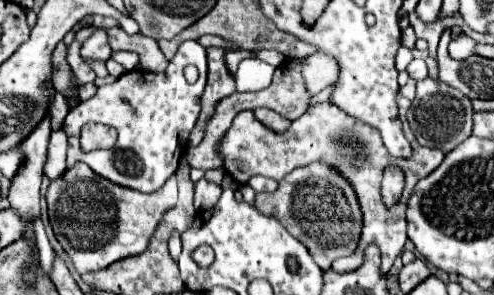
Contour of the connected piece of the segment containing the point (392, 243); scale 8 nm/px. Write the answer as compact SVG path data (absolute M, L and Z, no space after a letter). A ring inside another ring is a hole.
M401 94L397 96L397 108L399 108L399 120L403 122L403 134L405 138L411 142L413 154L411 158L393 158L389 156L389 152L383 146L383 140L379 136L379 130L371 128L369 124L363 124L361 120L353 120L349 118L345 112L341 112L335 104L331 102L319 102L313 108L309 108L305 114L297 120L291 122L290 129L286 134L273 132L271 128L265 128L251 110L243 110L239 112L239 116L233 120L233 126L229 128L229 132L225 134L223 142L221 142L221 154L225 158L225 168L229 172L229 176L237 182L237 184L247 184L251 176L269 176L273 180L283 180L289 172L293 172L295 168L313 164L313 162L323 162L335 170L339 170L345 180L353 186L355 196L359 196L359 206L363 212L363 230L361 230L361 240L359 246L355 250L353 256L349 258L339 258L333 262L333 268L337 272L351 272L357 270L361 260L363 260L363 250L367 244L375 242L381 248L383 254L383 264L381 264L381 276L387 276L393 260L403 252L403 246L407 242L407 222L405 222L405 210L407 210L407 200L413 192L413 186L417 184L419 178L425 178L427 174L431 174L431 170L435 170L441 160L443 160L443 152L437 148L423 148L417 144L407 120L405 120L405 112L411 106L411 100L403 98ZM389 164L397 164L403 172L405 172L405 190L401 196L401 202L395 204L393 208L385 208L381 202L381 178L383 178L383 170Z

